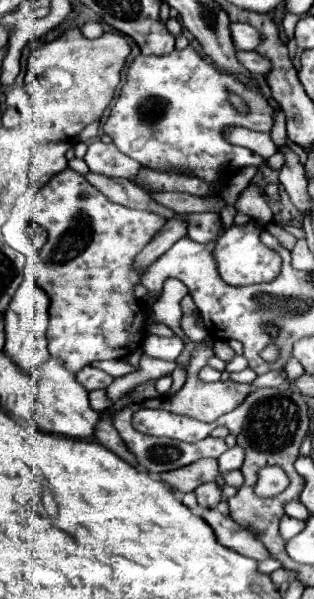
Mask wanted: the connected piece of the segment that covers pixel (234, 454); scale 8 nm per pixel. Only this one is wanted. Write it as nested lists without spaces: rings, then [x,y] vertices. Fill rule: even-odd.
[[[238,444],[230,450],[226,450],[220,458],[218,458],[218,464],[220,464],[220,474],[228,472],[228,470],[238,470],[244,462],[244,448],[240,448]]]

